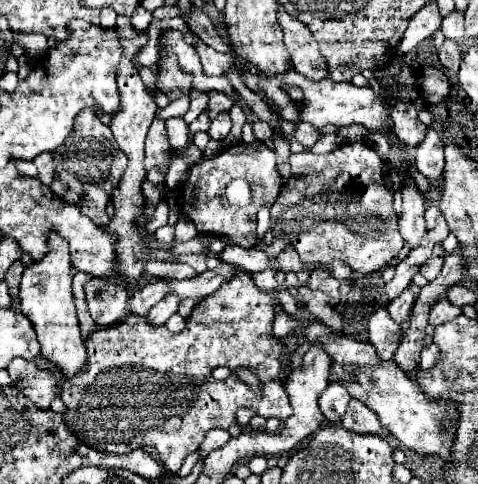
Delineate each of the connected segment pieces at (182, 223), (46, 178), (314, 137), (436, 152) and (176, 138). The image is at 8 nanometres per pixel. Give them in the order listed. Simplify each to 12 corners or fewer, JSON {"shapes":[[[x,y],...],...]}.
{"shapes":[[[186,217],[175,225],[176,243],[198,235],[196,227]],[[52,153],[38,157],[38,179],[44,185],[54,179]],[[298,123],[294,137],[304,147],[318,141],[320,131],[308,123]],[[434,129],[416,147],[416,169],[430,181],[444,173],[444,145]],[[182,117],[168,119],[170,145],[180,149],[188,141],[188,123]]]}

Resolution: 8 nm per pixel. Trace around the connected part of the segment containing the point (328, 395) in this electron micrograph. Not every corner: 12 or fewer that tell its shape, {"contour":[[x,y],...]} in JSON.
{"contour":[[330,383],[320,395],[326,421],[338,423],[350,395],[344,385]]}

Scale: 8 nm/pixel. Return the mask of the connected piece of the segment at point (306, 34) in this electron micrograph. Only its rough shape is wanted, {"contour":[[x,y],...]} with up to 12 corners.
{"contour":[[286,11],[278,13],[294,69],[312,81],[328,65],[312,33]]}

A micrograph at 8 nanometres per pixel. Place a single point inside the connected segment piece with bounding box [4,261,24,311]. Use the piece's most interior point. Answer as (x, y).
(14, 273)

